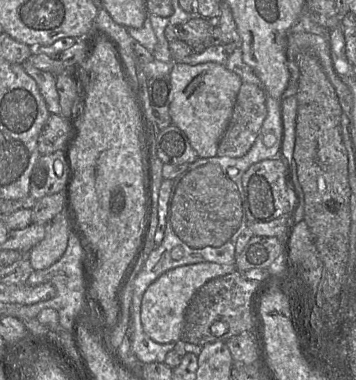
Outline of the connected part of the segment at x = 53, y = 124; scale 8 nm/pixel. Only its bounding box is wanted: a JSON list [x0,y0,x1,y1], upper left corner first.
[38,114,75,155]

